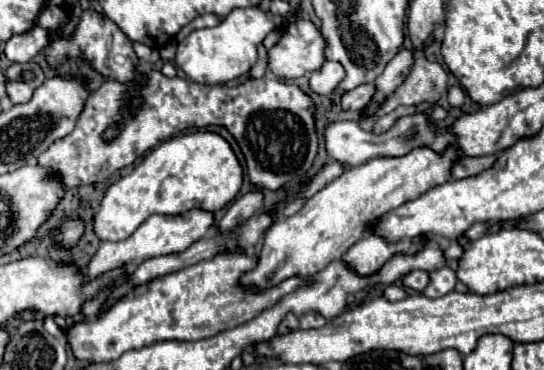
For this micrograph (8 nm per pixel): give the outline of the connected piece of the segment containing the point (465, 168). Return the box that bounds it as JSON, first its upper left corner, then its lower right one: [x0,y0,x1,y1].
[450,155,496,179]

